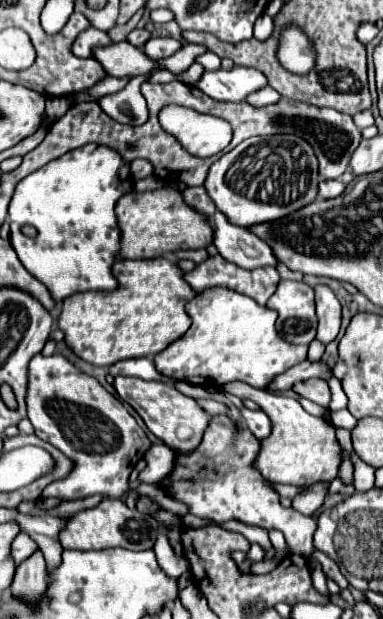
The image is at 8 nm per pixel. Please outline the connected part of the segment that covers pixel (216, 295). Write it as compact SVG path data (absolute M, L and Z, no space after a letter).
M208 288L198 292L186 304L186 312L192 318L190 330L154 356L154 364L164 376L214 388L240 380L266 390L278 374L306 358L308 346L294 346L278 336L274 328L276 312L230 288Z

